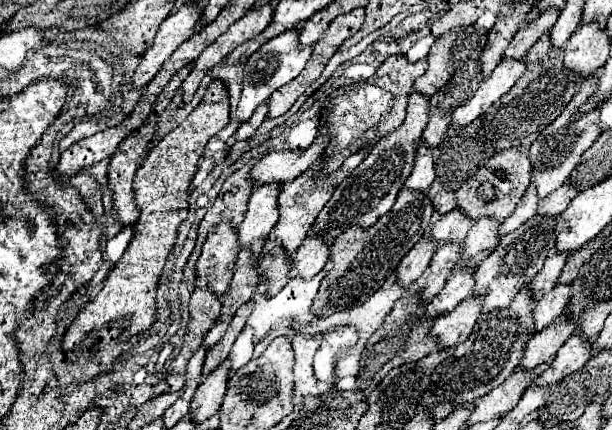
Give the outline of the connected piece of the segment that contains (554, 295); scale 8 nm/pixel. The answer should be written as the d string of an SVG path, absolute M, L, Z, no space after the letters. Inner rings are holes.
M554 286L554 290L546 294L532 312L532 320L534 320L532 332L540 332L548 328L562 314L568 298L570 298L570 286Z

